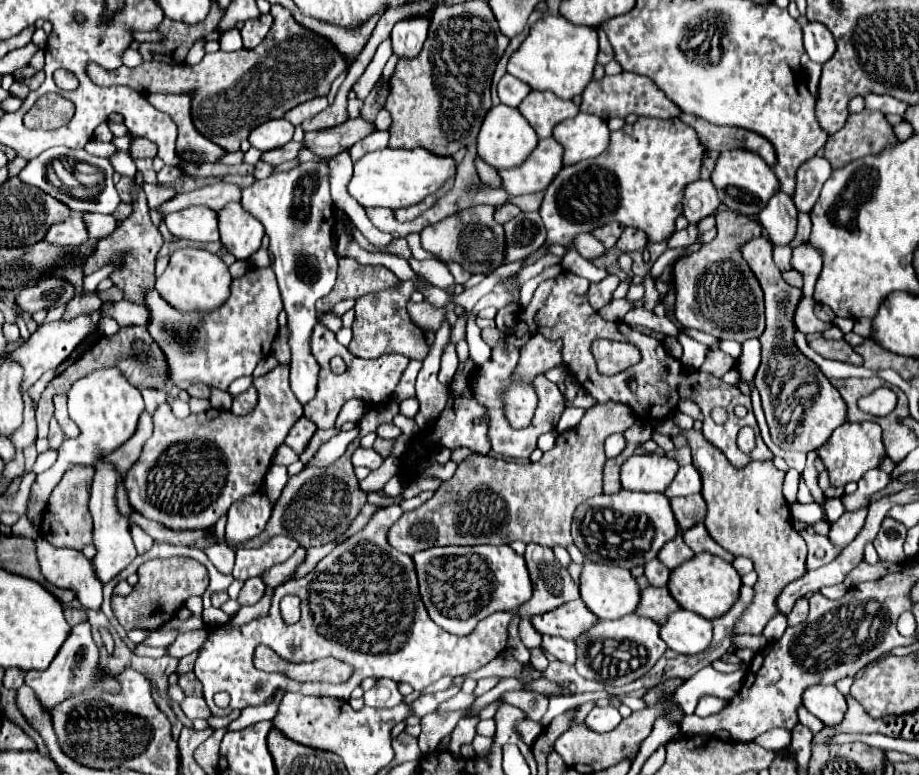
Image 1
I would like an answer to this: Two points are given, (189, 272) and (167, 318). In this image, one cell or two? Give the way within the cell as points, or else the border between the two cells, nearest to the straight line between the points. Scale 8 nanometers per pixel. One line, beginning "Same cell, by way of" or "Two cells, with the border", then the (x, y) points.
Two cells, with the border (155, 288), (160, 297), (168, 305), (171, 305), (171, 308), (183, 314), (194, 312), (199, 314), (199, 316)

